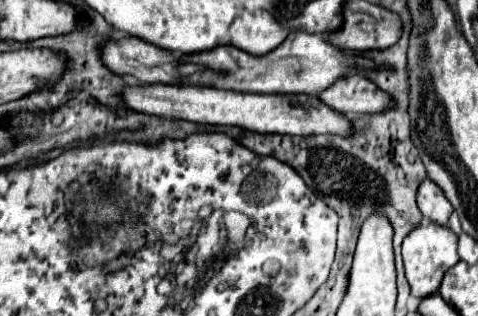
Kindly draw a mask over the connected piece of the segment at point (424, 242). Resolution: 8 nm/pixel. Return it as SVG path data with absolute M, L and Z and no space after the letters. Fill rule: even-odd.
M423 222L403 240L403 264L405 264L405 278L411 286L411 296L423 300L427 296L437 294L443 274L459 262L457 254L457 236L451 228L439 226L433 222Z

